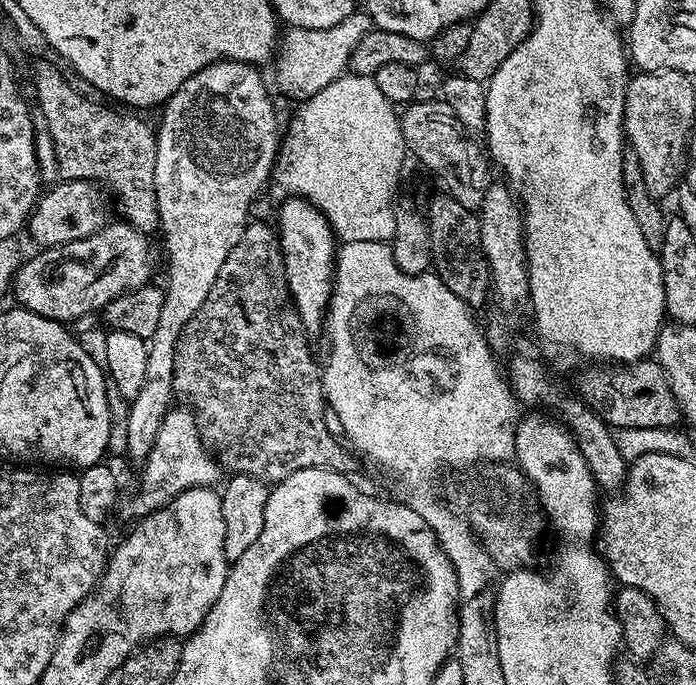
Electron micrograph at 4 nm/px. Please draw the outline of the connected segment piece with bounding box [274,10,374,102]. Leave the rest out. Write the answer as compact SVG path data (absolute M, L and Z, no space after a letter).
M354 10L349 16L342 18L338 26L326 26L322 30L285 27L279 33L274 53L277 90L286 99L296 100L295 102L314 98L318 90L326 90L330 82L349 71L358 42L362 42L362 38L366 38L366 34L372 31L373 27L371 16L364 10Z

